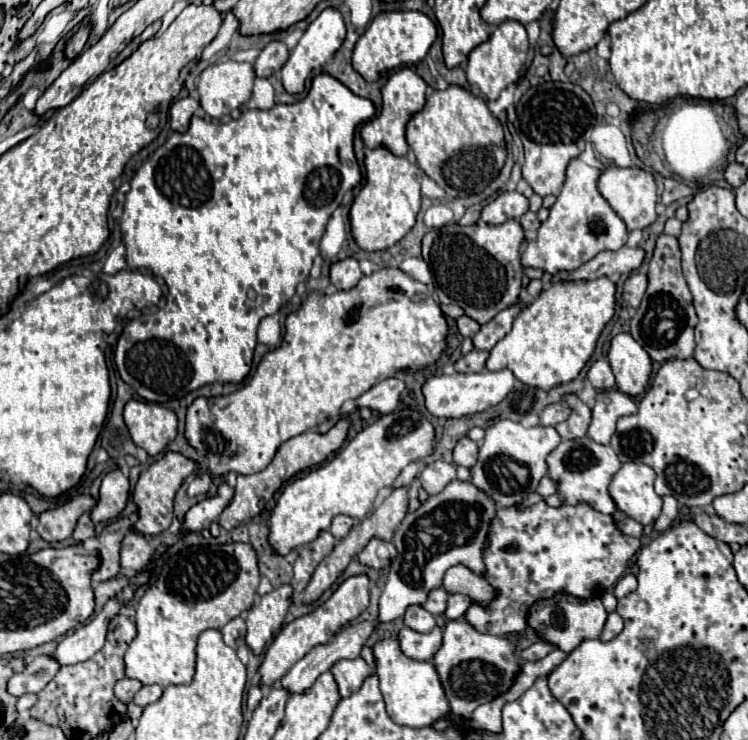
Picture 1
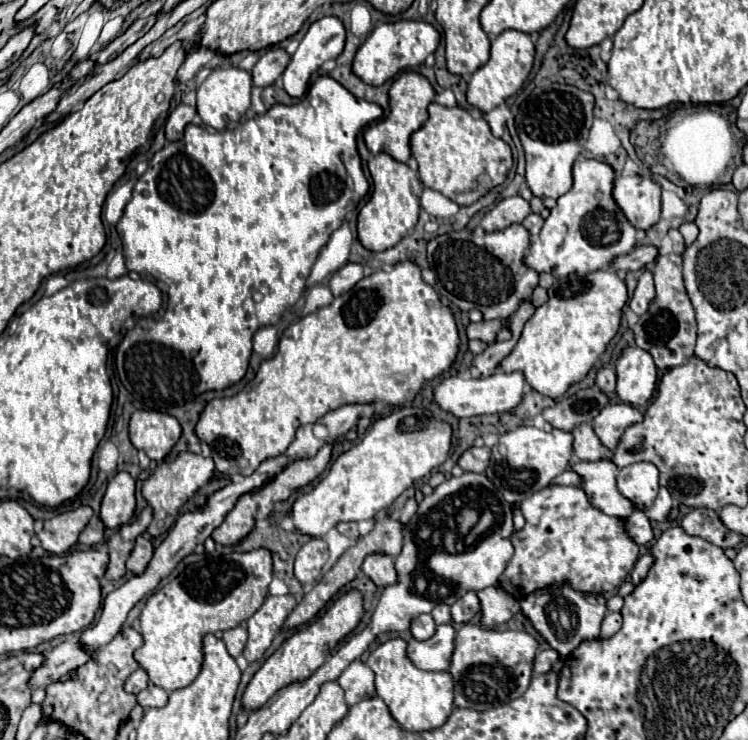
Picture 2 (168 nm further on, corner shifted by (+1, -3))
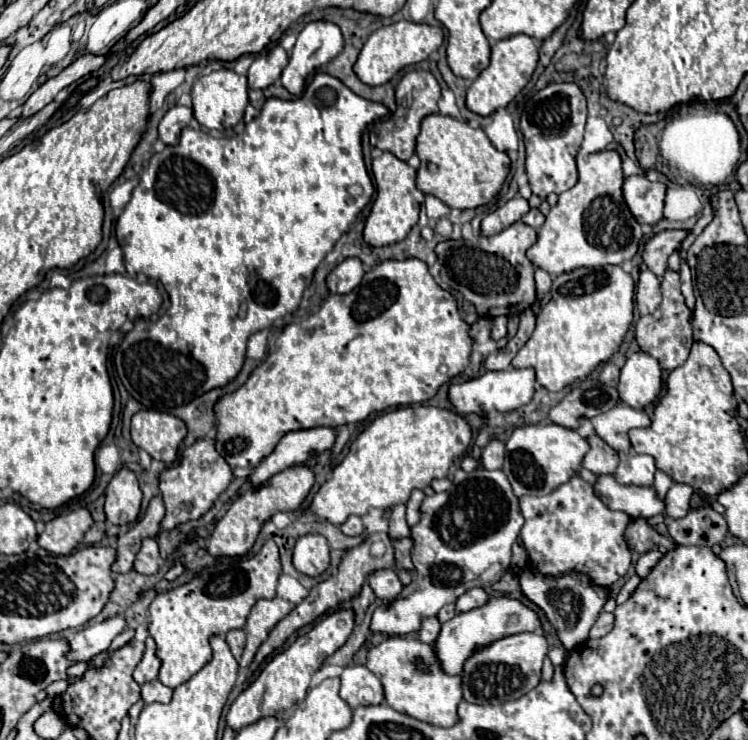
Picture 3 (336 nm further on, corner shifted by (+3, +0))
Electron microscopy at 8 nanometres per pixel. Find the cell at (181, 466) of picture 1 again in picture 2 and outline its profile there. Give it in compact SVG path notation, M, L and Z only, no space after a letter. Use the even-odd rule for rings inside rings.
M181 452L173 462L163 462L161 466L157 466L153 470L153 474L143 482L141 494L147 500L147 504L153 508L153 522L147 528L147 534L151 538L157 538L165 532L169 532L169 528L175 524L179 508L183 506L183 502L193 496L203 484L209 482L209 478L213 476L215 466L211 458L203 458L199 454L191 454L191 452Z

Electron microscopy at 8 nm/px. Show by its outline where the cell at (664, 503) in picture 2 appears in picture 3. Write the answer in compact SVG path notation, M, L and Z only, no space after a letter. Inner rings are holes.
M657 469L657 471L655 471L655 483L653 483L657 495L659 495L659 497L665 497L665 493L669 491L671 485L673 485L673 479L671 479L669 475L665 475L663 471Z

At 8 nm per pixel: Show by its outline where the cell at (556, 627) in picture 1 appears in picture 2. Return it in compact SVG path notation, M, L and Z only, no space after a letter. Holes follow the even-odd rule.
M569 584L533 592L521 600L521 610L531 620L533 628L549 642L553 650L561 652L561 656L569 656L585 640L599 638L599 628L607 612L605 598L601 594L583 594L573 590Z

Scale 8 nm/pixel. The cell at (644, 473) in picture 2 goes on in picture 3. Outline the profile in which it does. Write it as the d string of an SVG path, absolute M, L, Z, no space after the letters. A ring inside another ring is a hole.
M629 455L621 459L615 479L623 485L653 485L655 461L651 455Z

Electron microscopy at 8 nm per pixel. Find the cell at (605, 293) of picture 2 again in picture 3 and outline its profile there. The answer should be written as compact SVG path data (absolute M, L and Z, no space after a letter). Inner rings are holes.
M605 265L603 269L575 269L573 273L563 273L555 277L551 287L551 301L537 315L537 327L523 349L513 359L513 367L533 367L537 371L537 381L549 391L561 391L575 379L587 377L599 363L607 361L619 351L625 333L633 321L633 291L635 283L629 273L619 265Z

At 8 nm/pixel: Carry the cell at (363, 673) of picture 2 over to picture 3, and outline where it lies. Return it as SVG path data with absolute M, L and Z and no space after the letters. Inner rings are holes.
M347 665L343 669L341 697L351 709L361 705L381 705L385 701L381 681L363 665Z

